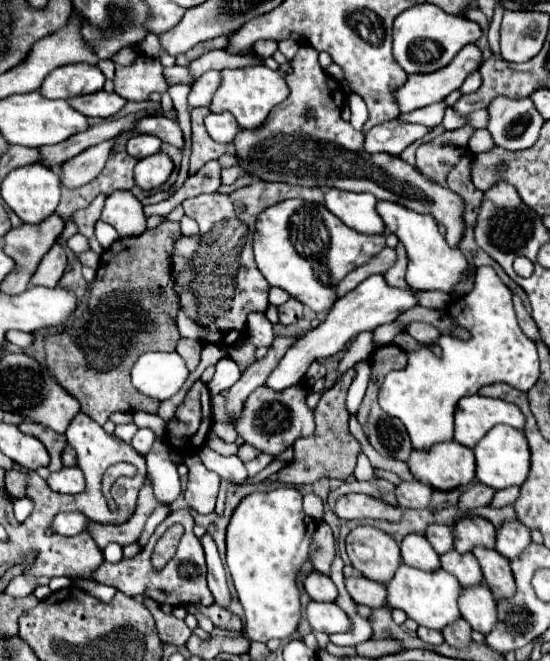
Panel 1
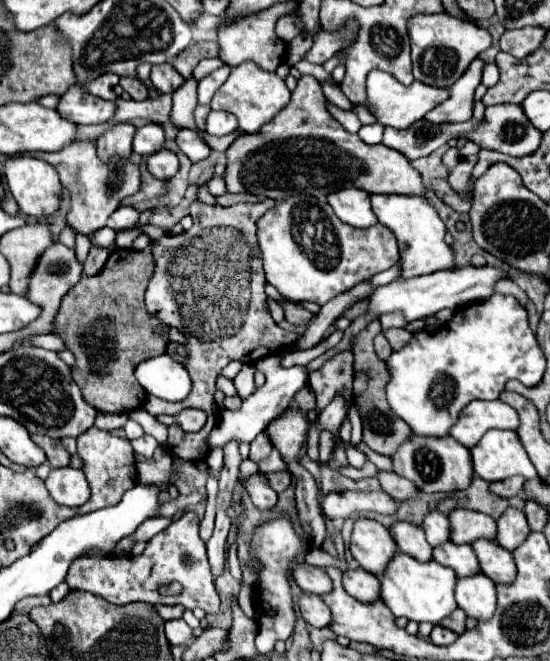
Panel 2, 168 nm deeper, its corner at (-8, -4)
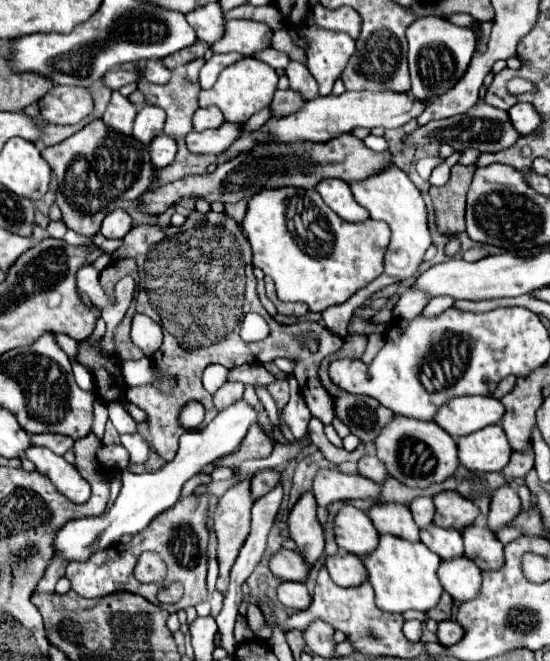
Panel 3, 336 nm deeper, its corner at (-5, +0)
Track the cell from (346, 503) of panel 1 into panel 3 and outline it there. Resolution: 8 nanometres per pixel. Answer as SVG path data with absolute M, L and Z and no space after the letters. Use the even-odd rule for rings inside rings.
M320 470L314 478L312 492L318 506L330 506L340 500L372 498L380 500L380 486L358 474L342 474L338 470Z

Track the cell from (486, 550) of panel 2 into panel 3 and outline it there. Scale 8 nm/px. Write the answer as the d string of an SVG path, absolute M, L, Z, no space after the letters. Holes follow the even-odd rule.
M468 526L462 530L466 556L480 570L500 570L504 566L504 546L486 526Z

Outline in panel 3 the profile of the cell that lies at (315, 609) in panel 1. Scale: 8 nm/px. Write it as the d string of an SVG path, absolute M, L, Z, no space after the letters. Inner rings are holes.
M282 582L278 588L278 600L294 610L306 610L312 602L308 588L302 582Z

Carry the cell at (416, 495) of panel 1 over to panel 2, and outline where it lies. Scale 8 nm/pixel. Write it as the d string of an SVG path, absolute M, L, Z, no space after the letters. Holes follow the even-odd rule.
M379 472L377 474L377 480L379 480L379 484L381 484L381 488L383 488L383 492L387 492L391 498L395 498L395 500L399 500L399 502L403 502L403 500L407 500L407 498L411 498L411 496L415 496L419 490L413 486L413 482L409 482L407 478L401 478L399 474L395 474L395 472Z

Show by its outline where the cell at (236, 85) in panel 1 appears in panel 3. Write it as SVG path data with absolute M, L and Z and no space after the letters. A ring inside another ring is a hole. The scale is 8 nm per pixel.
M242 58L228 68L224 68L216 80L216 84L210 90L200 92L200 106L218 106L224 112L226 122L232 124L242 124L246 122L252 114L260 112L272 102L272 96L278 88L278 74L274 68L270 68L266 62L260 62L258 58Z

